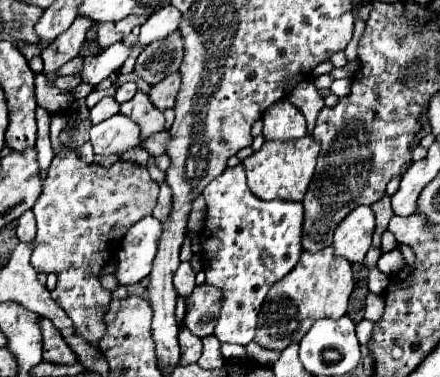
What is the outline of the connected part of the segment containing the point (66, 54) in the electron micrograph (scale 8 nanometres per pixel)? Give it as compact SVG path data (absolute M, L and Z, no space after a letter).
M78 16L72 26L62 32L52 44L48 44L42 50L42 60L44 60L44 74L48 76L48 80L52 82L52 78L56 76L58 66L62 66L64 62L72 60L74 56L78 56L84 40L86 40L86 32L90 30L92 20L86 16Z

